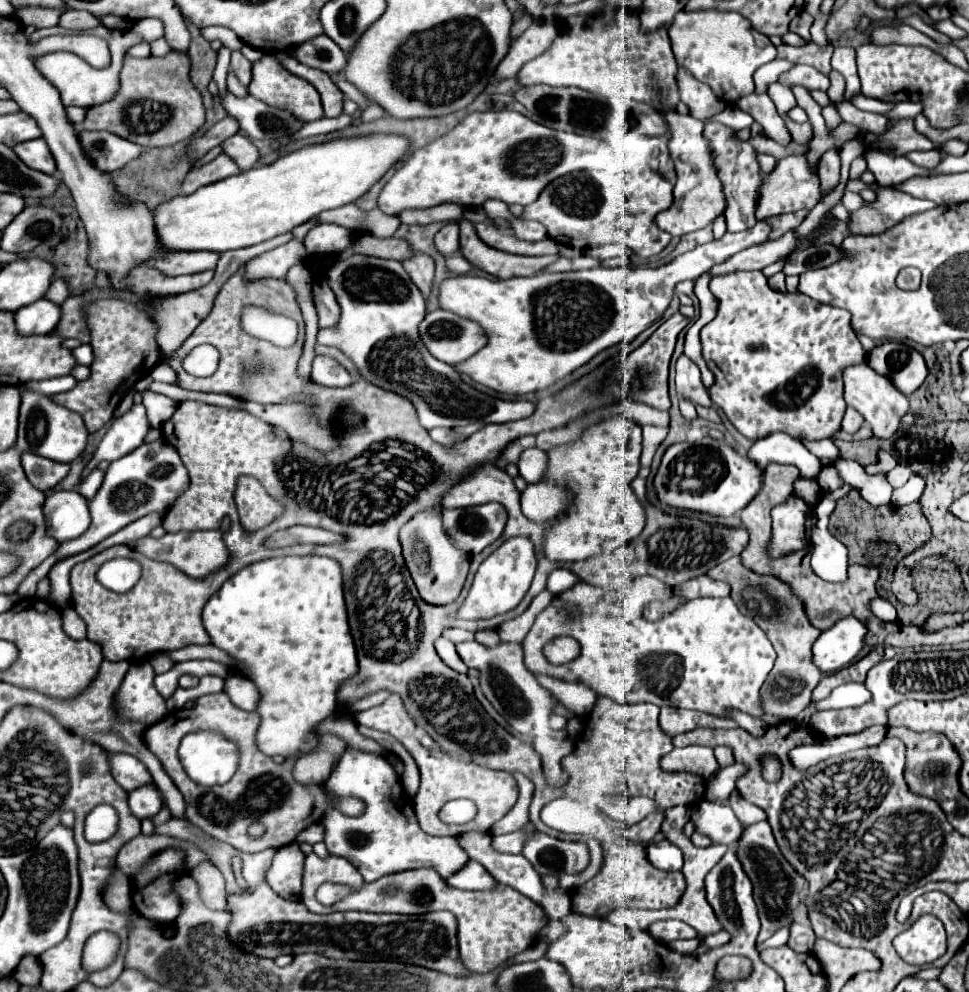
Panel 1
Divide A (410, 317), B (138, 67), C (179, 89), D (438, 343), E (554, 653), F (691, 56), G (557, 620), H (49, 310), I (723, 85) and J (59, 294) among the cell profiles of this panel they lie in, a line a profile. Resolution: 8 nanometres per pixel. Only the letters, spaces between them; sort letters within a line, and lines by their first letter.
A
B C
D
E
F I
G
H
J

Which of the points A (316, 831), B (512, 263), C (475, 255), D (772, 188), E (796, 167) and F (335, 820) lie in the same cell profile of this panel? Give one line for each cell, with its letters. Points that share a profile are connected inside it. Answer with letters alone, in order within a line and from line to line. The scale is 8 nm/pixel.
A
B C
D E
F

